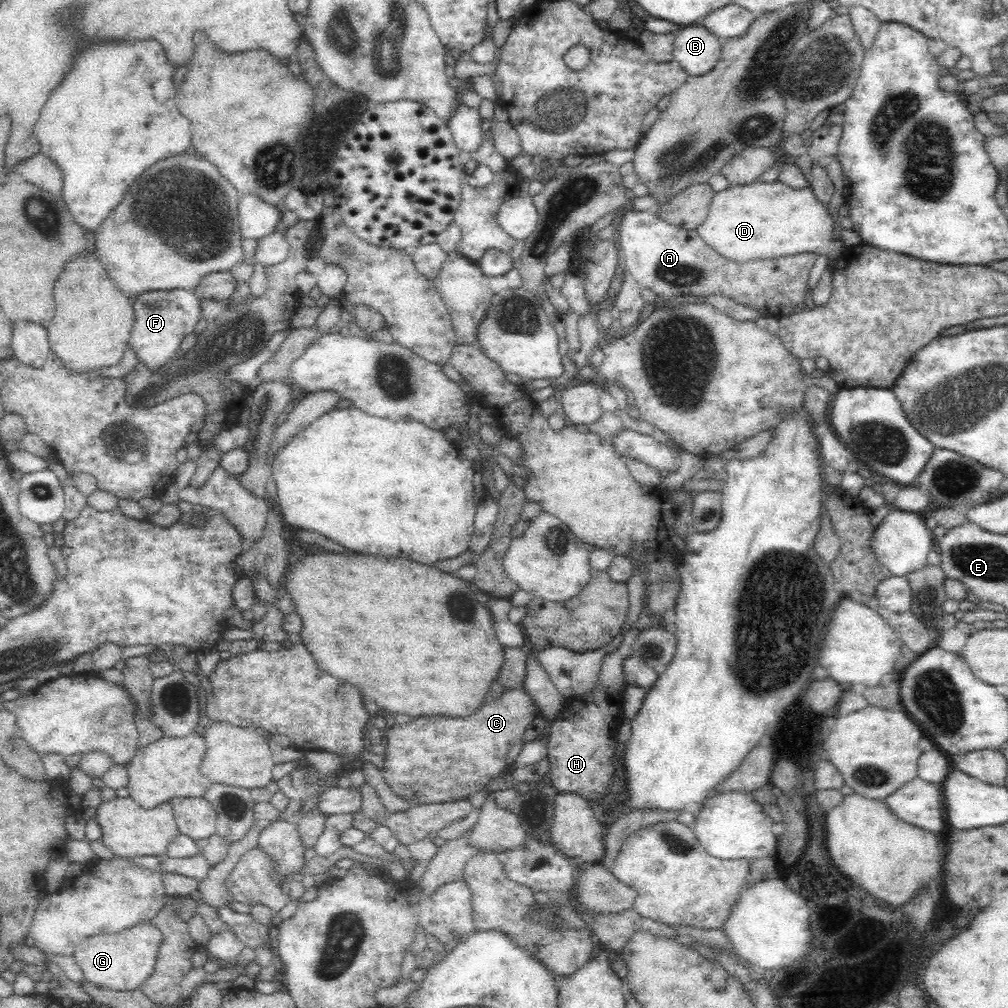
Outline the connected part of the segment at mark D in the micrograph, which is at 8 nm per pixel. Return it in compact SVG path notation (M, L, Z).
M759 180L717 192L706 220L695 229L708 246L730 262L782 258L803 252L825 254L833 262L845 248L842 238L834 238L833 224L828 207L819 202L810 187L796 190L780 181Z

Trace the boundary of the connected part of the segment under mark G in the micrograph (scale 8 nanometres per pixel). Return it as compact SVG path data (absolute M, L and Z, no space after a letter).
M151 921L138 922L116 934L96 934L83 938L73 956L86 979L110 990L134 990L150 978L162 942L160 930Z

